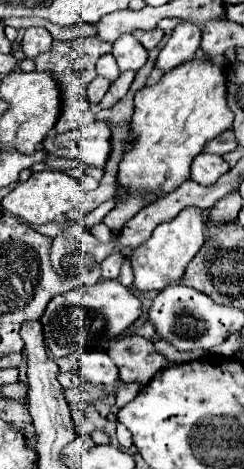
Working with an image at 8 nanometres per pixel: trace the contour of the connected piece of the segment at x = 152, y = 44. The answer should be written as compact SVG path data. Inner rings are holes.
M154 28L154 30L148 30L148 32L144 32L144 30L136 30L136 32L132 32L132 34L134 34L134 38L136 38L146 50L156 48L158 42L162 40L162 36L164 36L164 32L162 32L160 28Z

